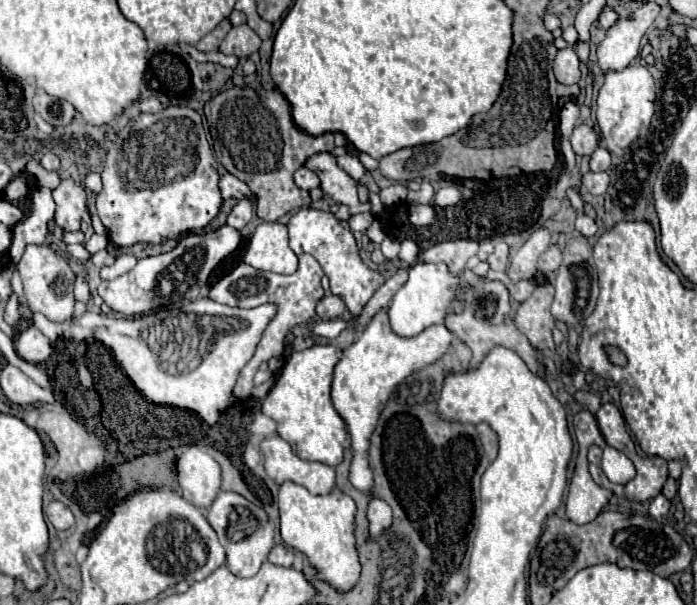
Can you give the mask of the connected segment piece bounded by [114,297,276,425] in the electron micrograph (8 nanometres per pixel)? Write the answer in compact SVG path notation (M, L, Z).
M208 297L186 303L184 311L192 311L196 315L212 315L212 317L234 317L242 323L242 329L238 331L224 331L218 333L210 351L202 357L200 365L194 371L188 371L184 375L172 377L172 375L158 375L158 361L154 359L154 353L148 349L148 345L138 339L138 335L130 335L126 339L116 339L114 343L114 359L118 365L126 371L126 375L132 379L134 387L152 403L156 405L170 405L180 407L198 413L208 425L214 425L222 411L228 407L228 397L234 389L234 383L238 379L240 369L250 361L254 355L256 343L260 341L262 331L272 321L276 307L274 305L260 305L254 309L240 309L240 307L228 307L220 305Z

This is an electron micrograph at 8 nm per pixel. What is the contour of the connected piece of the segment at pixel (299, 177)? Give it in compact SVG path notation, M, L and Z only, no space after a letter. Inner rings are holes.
M300 167L300 169L294 173L294 183L296 183L300 189L306 189L306 191L316 189L316 187L320 185L318 177L316 177L310 169L306 169L306 167Z

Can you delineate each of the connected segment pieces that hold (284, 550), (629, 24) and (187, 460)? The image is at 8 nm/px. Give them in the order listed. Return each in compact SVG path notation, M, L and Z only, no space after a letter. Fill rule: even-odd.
M276 545L276 547L270 551L268 561L274 563L274 565L290 567L292 561L294 561L294 553L292 553L292 549L288 549L288 547L284 547L284 545Z
M648 1L632 13L634 19L620 19L616 27L608 29L604 41L596 49L598 65L604 73L620 71L636 59L640 51L640 39L652 25L652 21L658 17L658 13L660 5Z
M188 447L178 455L176 479L184 497L206 509L220 491L220 465L198 447Z

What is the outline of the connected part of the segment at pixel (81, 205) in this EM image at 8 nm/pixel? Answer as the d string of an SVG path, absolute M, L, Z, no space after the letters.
M66 177L60 185L52 191L56 201L56 215L54 221L64 231L78 231L82 213L86 211L86 191L74 179Z

